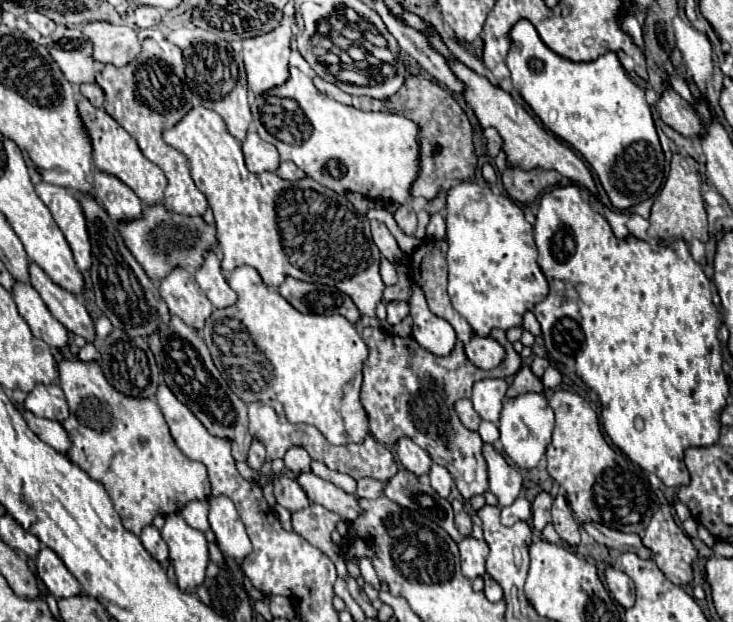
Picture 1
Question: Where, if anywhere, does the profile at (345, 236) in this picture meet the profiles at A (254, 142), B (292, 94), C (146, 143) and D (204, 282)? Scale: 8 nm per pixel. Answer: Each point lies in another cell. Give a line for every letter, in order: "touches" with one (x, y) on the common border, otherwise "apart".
A: touches (246, 165)
B: touches (324, 186)
C: touches (184, 156)
D: touches (220, 264)

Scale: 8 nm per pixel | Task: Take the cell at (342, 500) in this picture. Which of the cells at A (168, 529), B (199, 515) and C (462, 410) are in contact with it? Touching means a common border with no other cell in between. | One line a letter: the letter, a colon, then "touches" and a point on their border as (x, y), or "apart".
A: apart
B: apart
C: apart

